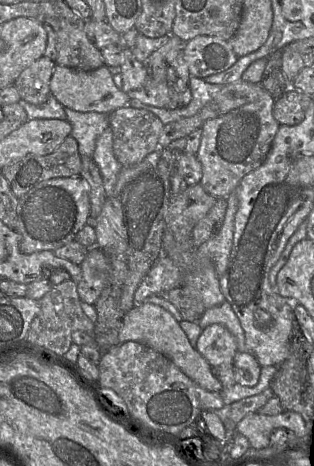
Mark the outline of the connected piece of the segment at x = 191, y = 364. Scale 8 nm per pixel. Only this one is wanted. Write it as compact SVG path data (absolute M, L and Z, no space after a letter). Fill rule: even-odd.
M142 303L134 306L123 318L118 334L119 344L134 341L143 344L170 359L185 375L205 390L221 392L223 385L213 375L212 366L194 349L180 324L174 317L159 306Z

